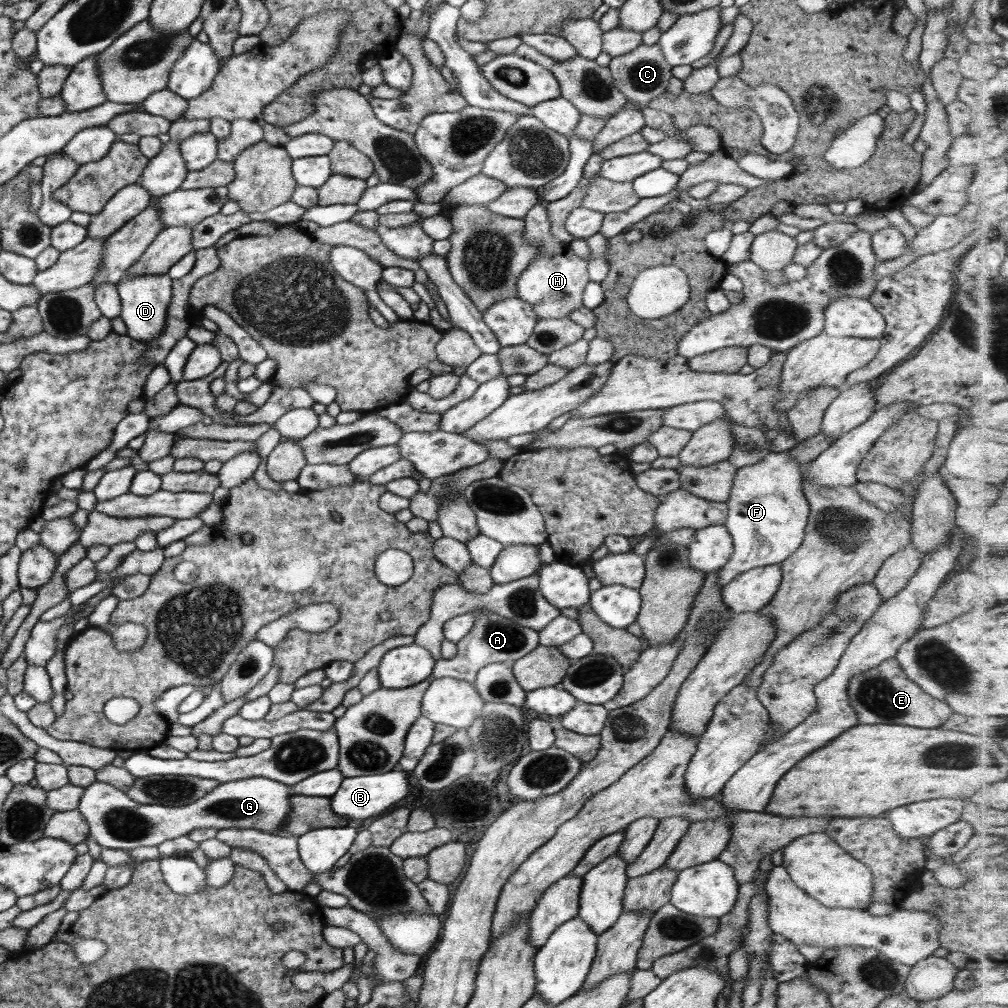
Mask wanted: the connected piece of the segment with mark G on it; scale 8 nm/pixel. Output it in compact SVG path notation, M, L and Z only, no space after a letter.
M248 778L218 783L204 798L188 806L170 808L156 804L139 804L121 789L96 781L84 789L78 812L89 824L89 836L104 848L132 850L141 846L158 846L165 840L187 835L197 828L253 828L273 835L279 834L283 822L292 812L291 790L286 784L268 778Z

